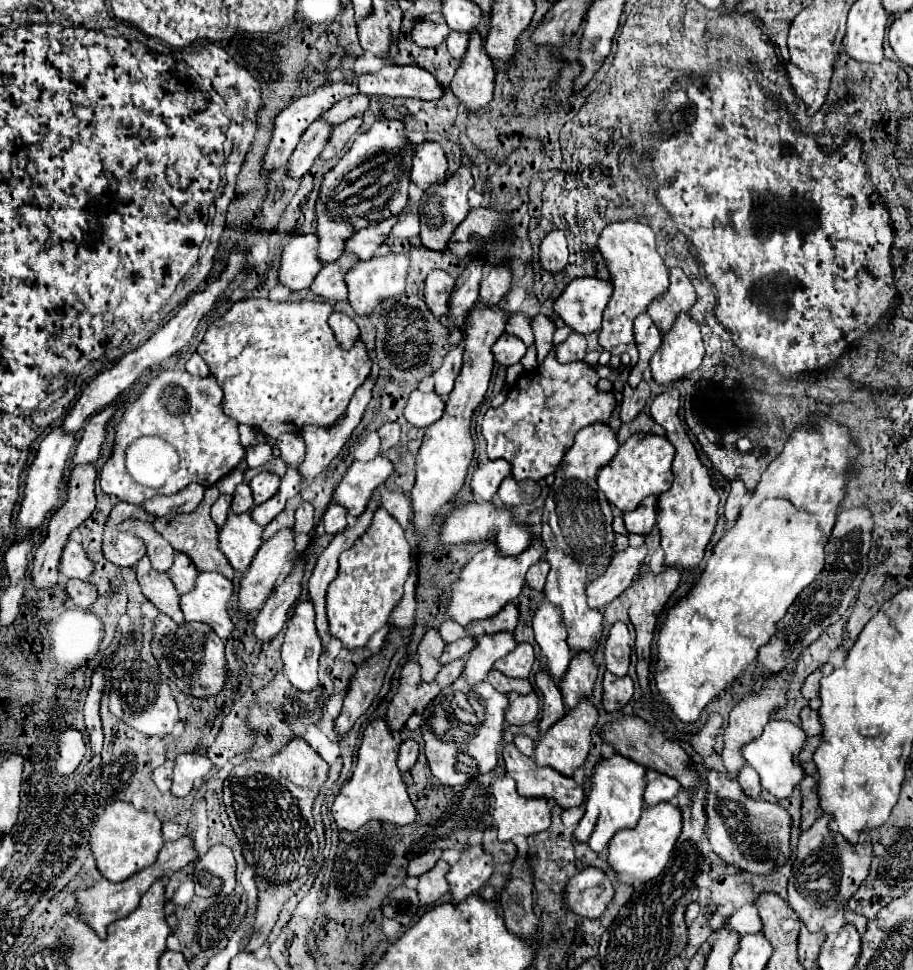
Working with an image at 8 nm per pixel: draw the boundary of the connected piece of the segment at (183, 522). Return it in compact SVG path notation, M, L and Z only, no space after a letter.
M211 486L211 488L207 488L207 492L205 492L199 508L195 508L195 512L183 514L183 516L169 516L167 520L155 518L153 526L177 552L185 552L193 560L193 564L197 566L199 572L219 572L225 578L233 580L235 570L231 568L225 554L219 550L219 528L213 524L213 520L209 516L209 510L217 498L219 498L219 490L215 486Z

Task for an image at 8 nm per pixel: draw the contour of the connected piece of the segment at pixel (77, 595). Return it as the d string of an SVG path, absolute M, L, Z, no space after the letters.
M67 580L65 582L67 594L71 594L73 602L79 608L91 608L97 600L97 588L91 582L79 582L79 580Z

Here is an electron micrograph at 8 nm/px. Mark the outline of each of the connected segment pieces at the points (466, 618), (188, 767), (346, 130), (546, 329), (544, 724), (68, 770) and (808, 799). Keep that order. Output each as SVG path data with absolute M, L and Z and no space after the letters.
M537 534L533 536L529 548L515 556L503 556L499 552L497 544L489 538L487 542L483 542L483 548L471 558L471 564L467 564L461 570L459 580L451 586L451 600L449 600L447 616L457 620L459 624L467 626L473 620L483 620L483 618L497 614L505 604L513 602L521 594L529 566L535 564L537 560L541 560L543 554L545 554L545 546L541 542L541 536L537 536Z
M179 754L173 768L173 786L171 794L187 796L195 784L195 780L207 778L213 764L203 754Z
M353 116L351 120L339 124L339 126L333 126L333 132L331 132L331 140L327 142L327 148L321 152L321 160L331 160L335 158L337 154L341 154L341 150L347 146L349 138L359 130L361 126L361 116Z
M537 314L533 318L533 332L535 332L535 346L537 346L537 364L541 364L553 348L555 322L545 314Z
M541 670L535 676L535 682L537 682L539 690L543 692L543 716L541 716L541 722L539 722L539 732L545 734L555 722L559 722L563 718L565 704L561 700L561 690L551 680L551 676L547 676L547 672Z
M69 728L67 732L63 732L59 738L59 756L55 764L57 772L61 776L73 774L81 764L85 752L87 752L87 742L77 728Z
M805 776L799 784L801 794L803 794L803 820L801 820L801 830L811 828L811 824L817 820L819 816L819 792L817 792L817 778L813 776Z

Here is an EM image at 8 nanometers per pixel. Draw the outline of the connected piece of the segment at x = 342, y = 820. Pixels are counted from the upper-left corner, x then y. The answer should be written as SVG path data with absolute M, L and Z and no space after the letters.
M383 718L373 720L363 732L363 742L357 752L355 772L351 780L341 788L331 808L331 814L339 828L353 832L369 820L389 820L399 826L411 824L415 820L415 808L403 784L401 770L397 768L397 752L399 752L399 742L393 738L391 730L387 728L387 722Z

